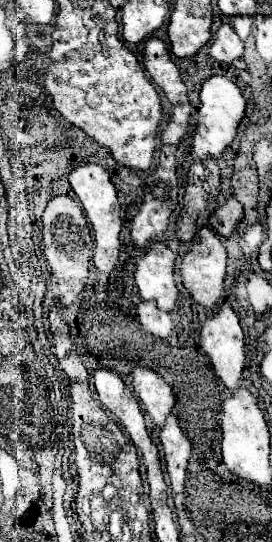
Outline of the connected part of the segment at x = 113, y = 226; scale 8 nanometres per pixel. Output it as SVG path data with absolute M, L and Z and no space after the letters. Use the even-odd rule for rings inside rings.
M84 164L84 166L76 168L68 180L70 180L70 186L76 192L78 200L84 206L88 222L94 228L94 244L96 244L96 250L92 256L94 266L100 272L110 274L116 270L116 264L120 258L120 240L118 238L122 232L122 218L120 218L120 204L118 204L118 196L116 196L116 186L112 184L108 170L98 164Z

